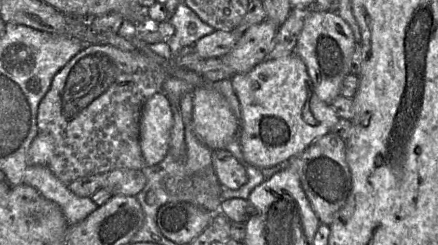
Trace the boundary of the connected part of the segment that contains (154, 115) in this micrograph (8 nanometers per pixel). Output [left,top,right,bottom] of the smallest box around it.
[140,92,173,166]

